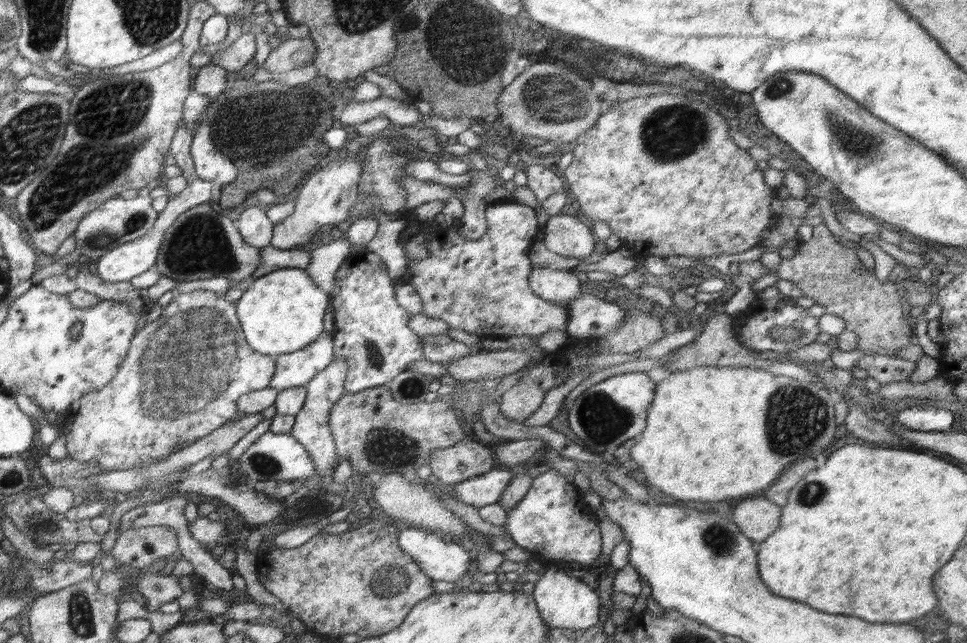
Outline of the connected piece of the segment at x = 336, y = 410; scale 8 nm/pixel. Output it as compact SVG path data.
M386 385L342 395L331 410L329 427L332 429L338 458L348 458L354 471L370 477L400 473L415 478L417 468L429 464L429 454L434 449L445 449L464 439L458 414L445 398L404 405L393 397Z

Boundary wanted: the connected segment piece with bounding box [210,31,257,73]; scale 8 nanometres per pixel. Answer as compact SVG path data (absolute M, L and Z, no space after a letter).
M252 32L242 34L230 47L212 55L210 64L221 66L227 72L236 72L244 68L256 54L256 36Z

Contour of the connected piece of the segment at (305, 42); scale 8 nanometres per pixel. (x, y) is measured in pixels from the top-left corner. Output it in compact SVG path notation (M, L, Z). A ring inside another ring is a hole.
M286 37L278 48L271 50L263 68L271 75L277 75L282 71L312 64L313 54L316 51L316 45L311 37L306 39Z

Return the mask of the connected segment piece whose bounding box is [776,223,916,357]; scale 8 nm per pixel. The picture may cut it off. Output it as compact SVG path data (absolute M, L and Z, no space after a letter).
M824 223L816 225L813 232L812 239L802 242L792 258L782 259L776 268L776 277L791 280L804 292L803 296L814 298L816 305L824 307L827 314L843 318L845 330L858 336L856 350L896 357L899 348L915 344L904 295L894 278L876 280L875 274L866 270L856 252L835 241Z

